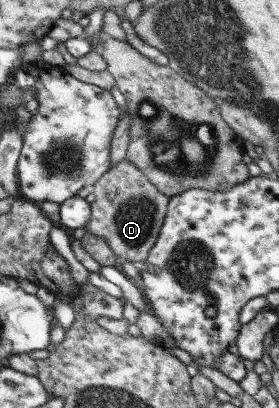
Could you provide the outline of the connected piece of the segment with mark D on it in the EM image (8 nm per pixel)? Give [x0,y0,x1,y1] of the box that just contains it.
[85,160,171,266]

